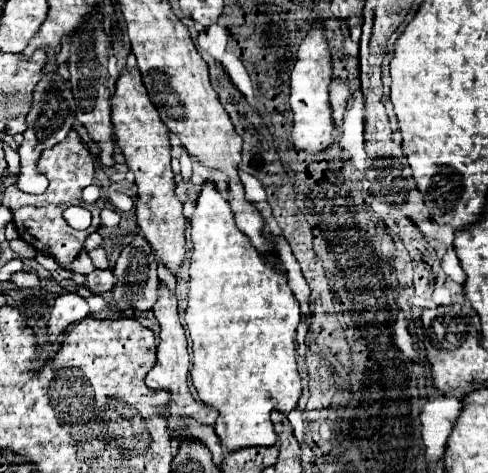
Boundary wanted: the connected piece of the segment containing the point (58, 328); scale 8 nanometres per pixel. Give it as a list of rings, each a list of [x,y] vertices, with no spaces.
[[[62,294],[56,298],[50,320],[48,320],[48,332],[42,344],[54,344],[56,338],[60,334],[64,334],[64,330],[74,324],[80,322],[88,316],[88,304],[82,296],[78,294]]]

